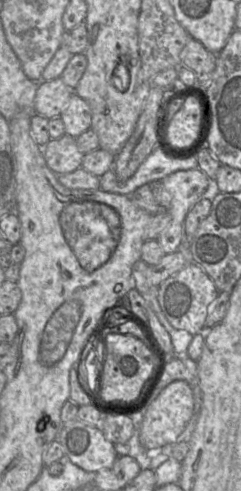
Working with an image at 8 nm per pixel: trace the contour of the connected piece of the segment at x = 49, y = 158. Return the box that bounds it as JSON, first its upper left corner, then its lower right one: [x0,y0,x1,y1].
[42,134,84,175]

